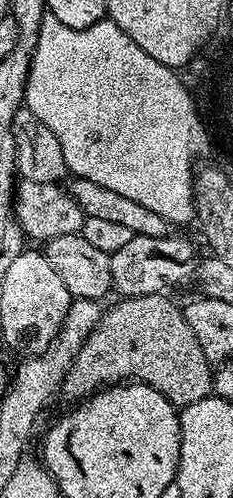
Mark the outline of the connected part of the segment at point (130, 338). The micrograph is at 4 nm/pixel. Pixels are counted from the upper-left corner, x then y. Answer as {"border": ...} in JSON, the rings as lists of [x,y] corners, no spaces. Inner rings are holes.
{"border":[[[166,293],[132,295],[119,298],[119,303],[112,304],[110,308],[107,306],[96,329],[92,329],[88,341],[84,341],[80,353],[68,369],[66,380],[60,388],[61,394],[66,394],[73,401],[85,401],[99,388],[131,382],[155,387],[179,409],[208,398],[214,385],[214,370],[210,368],[208,357],[204,357],[204,349],[200,349],[200,341],[196,341],[196,333],[192,333],[192,325],[188,325],[183,308],[177,307],[170,297]]]}

